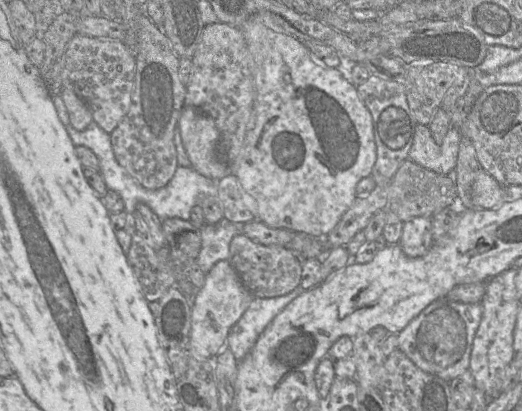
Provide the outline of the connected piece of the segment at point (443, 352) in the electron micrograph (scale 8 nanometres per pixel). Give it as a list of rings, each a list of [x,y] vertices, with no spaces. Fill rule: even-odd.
[[[447,297],[439,298],[397,333],[398,349],[423,371],[450,382],[469,369],[472,344],[482,312],[481,303],[466,304]]]

